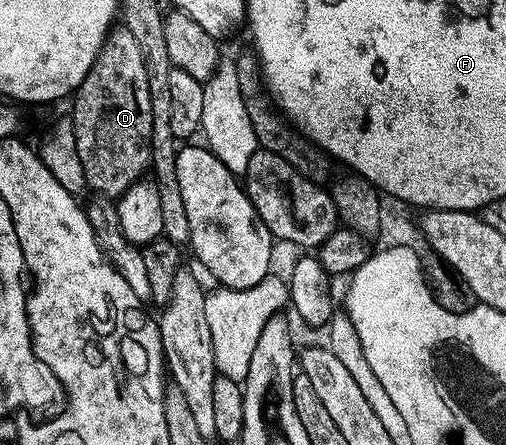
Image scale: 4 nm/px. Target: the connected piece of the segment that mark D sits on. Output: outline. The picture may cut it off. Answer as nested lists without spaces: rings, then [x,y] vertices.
[[[118,24],[106,35],[104,44],[84,80],[72,95],[75,128],[75,148],[83,165],[86,185],[106,200],[117,200],[131,184],[139,181],[150,166],[150,137],[152,136],[152,100],[148,92],[148,72],[144,68],[144,56],[140,44],[136,44],[132,32]]]

